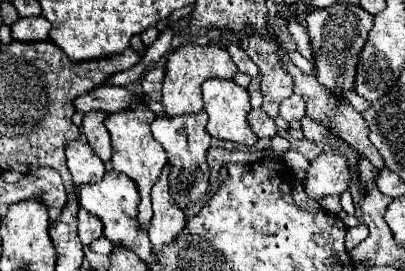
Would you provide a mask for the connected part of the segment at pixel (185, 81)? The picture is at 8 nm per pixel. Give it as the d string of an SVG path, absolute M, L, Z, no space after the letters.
M185 43L173 53L167 55L165 63L165 79L163 79L163 99L161 103L167 109L167 115L185 115L203 109L201 103L201 83L211 77L231 79L237 73L235 63L231 61L229 53L219 45L191 45Z

